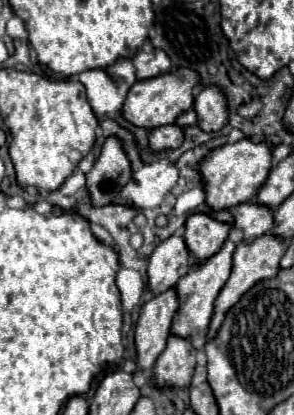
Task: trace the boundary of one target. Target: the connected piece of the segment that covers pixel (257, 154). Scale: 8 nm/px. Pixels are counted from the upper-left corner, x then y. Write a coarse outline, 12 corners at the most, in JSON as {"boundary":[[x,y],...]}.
{"boundary":[[250,139],[212,149],[198,165],[212,211],[258,195],[272,149]]}

